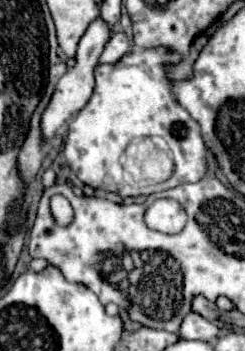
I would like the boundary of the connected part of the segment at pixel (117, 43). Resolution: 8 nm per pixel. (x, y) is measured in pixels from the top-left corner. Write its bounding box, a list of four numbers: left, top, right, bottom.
[99,31,129,63]

